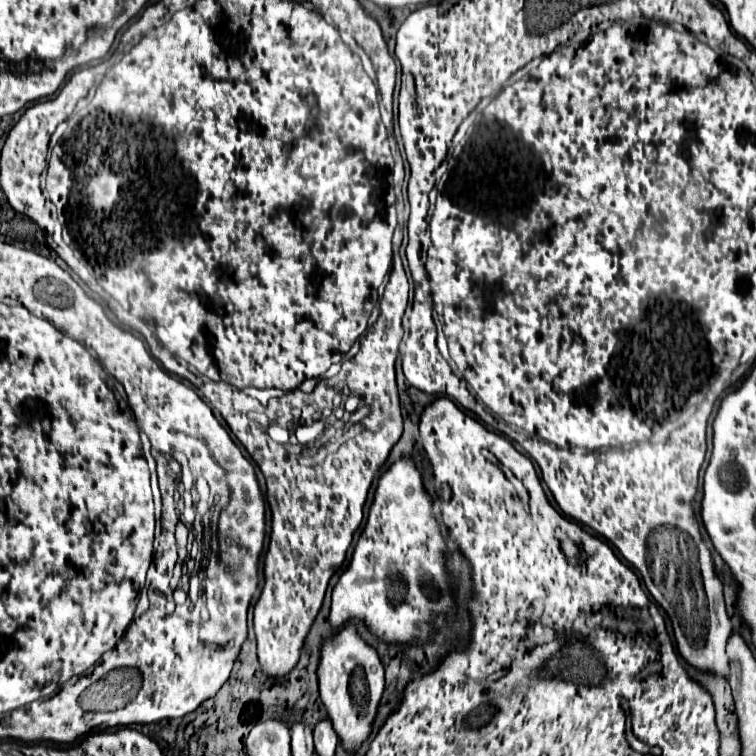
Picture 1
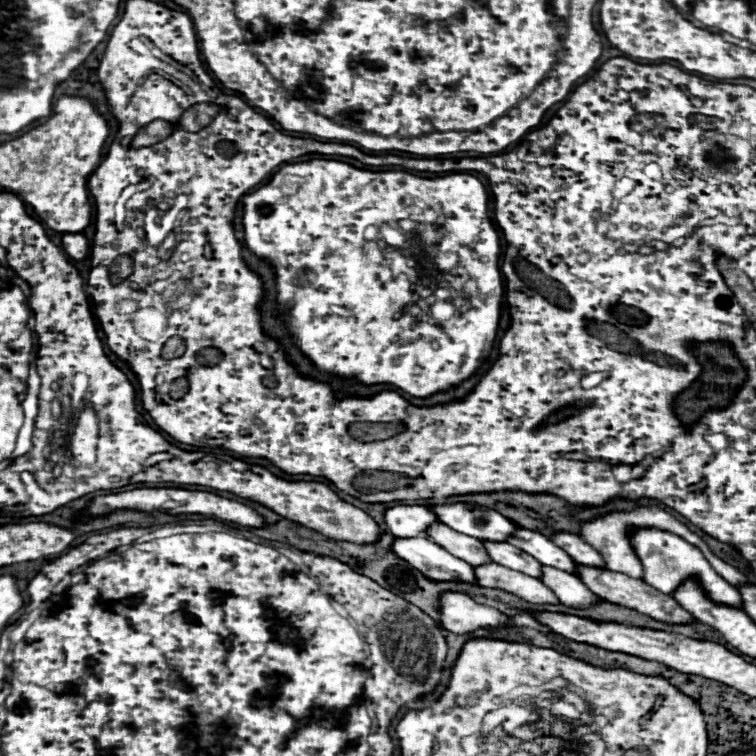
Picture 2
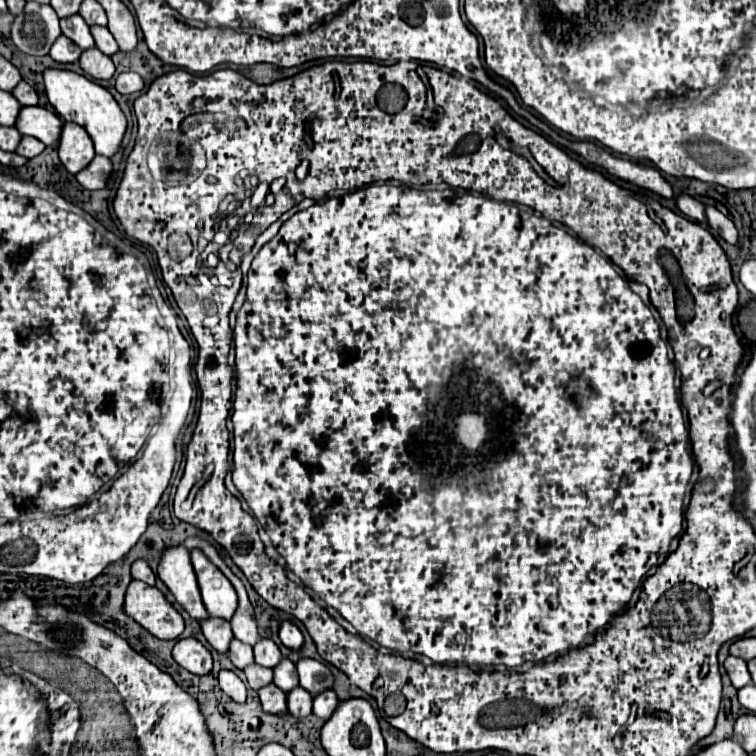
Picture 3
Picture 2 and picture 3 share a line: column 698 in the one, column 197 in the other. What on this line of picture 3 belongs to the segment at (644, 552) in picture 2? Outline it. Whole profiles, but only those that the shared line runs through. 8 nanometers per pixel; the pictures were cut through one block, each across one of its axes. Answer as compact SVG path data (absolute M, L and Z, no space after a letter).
M198 550L192 552L192 566L208 614L228 622L238 608L238 598L230 580L226 580L226 576L222 576L222 572L218 572L218 568L214 568L214 564Z

